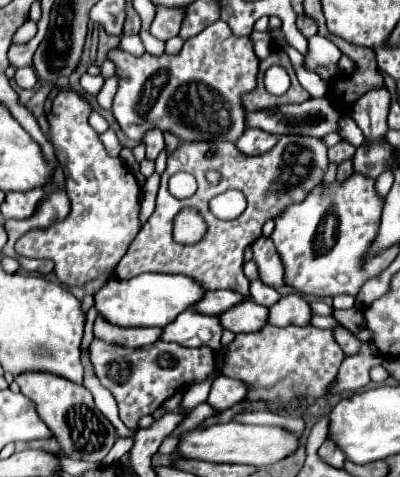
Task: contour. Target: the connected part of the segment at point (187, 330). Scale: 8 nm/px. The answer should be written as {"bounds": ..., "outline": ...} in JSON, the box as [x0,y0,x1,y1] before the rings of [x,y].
{"bounds":[159,309,221,355],"outline":[[[193,309],[183,311],[171,325],[163,327],[163,333],[159,335],[161,341],[173,341],[183,347],[211,347],[216,355],[221,349],[221,325],[217,317],[201,315]]]}

